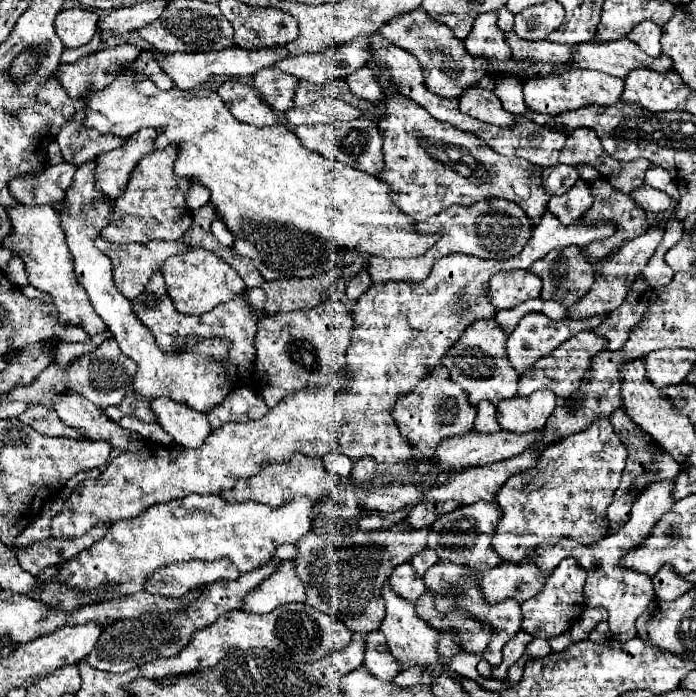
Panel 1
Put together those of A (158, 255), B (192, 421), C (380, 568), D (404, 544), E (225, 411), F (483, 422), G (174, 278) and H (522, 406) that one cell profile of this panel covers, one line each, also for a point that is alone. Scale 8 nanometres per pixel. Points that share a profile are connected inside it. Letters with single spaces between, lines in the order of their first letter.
A
B
C D
E
F
G
H

